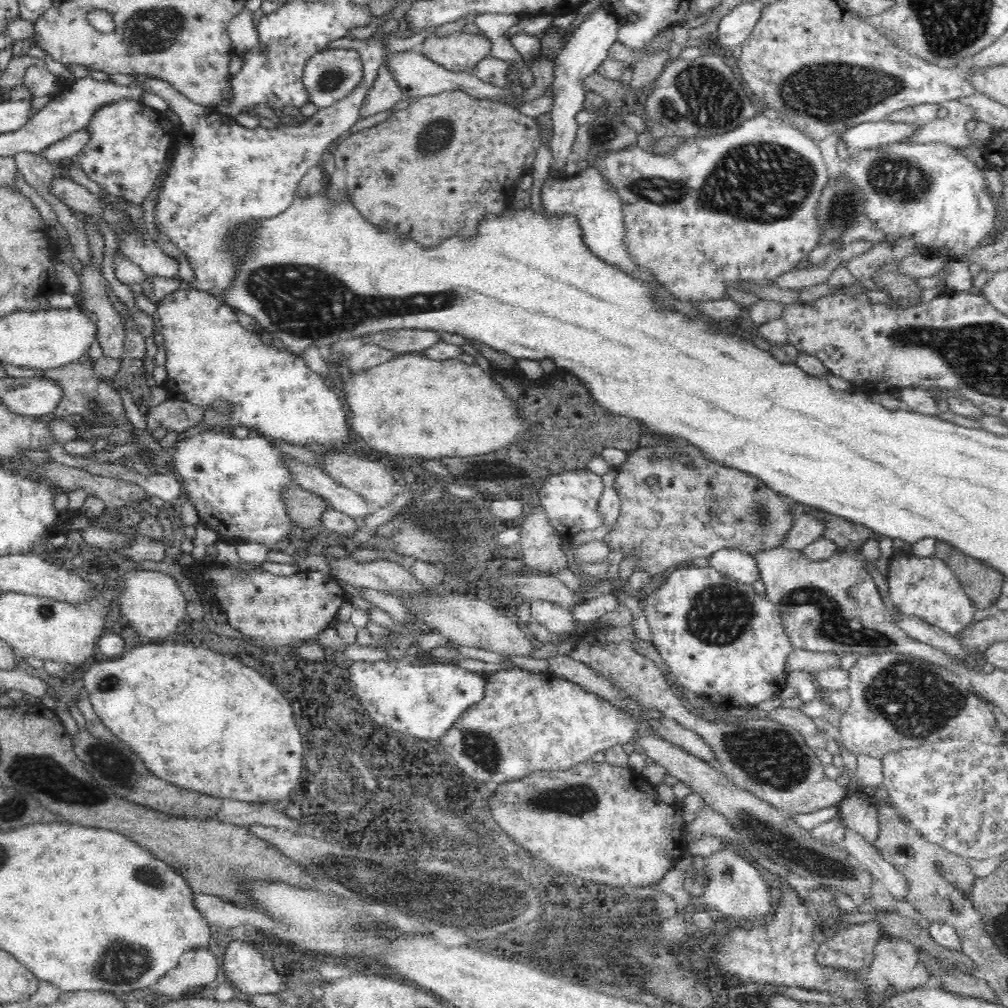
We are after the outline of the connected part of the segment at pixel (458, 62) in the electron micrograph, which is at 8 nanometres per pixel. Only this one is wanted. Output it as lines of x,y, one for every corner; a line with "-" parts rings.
456,31
443,37
428,36
418,49
436,64
461,73
472,70
477,62
486,58
490,46
491,40
482,33

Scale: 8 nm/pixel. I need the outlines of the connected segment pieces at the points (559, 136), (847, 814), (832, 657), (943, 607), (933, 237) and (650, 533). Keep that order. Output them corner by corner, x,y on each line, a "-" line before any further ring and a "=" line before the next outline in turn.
603,6
595,11
584,15
584,21
577,26
569,38
567,45
559,52
555,60
554,74
555,79
551,84
551,93
553,94
553,107
551,110
551,119
553,122
553,136
550,141
550,151
552,151
552,162
550,164
549,176
552,180
564,178
565,175
553,175
551,168
564,170
566,158
570,156
572,147
576,138
578,123
576,123
576,114
584,110
585,90
582,86
584,77
596,73
596,68
602,64
602,61
608,58
608,51
614,42
618,41
618,33
622,22
616,15
=
863,791
848,794
838,804
841,823
864,836
866,841
875,844
879,835
878,800
865,796
=
794,647
788,656
787,673
800,670
818,673
830,668
841,668
841,657
834,652
818,653
=
896,551
893,552
888,566
886,578
889,597
900,613
921,618
952,636
958,636
972,622
974,605
954,571
940,557
935,554
931,557
917,557
908,552
=
890,142
884,144
880,148
872,148
872,150
850,150
851,157
846,160
849,167
845,173
841,173
855,184
855,188
863,194
865,198
865,214
871,222
874,222
884,234
889,236
902,235
909,240
914,240
917,245
925,252
934,256
945,258
946,260
956,258
957,260
967,259
974,248
982,246
985,241
989,241
989,236
994,234
995,227
999,220
997,198
989,191
988,183
984,172
986,169
978,169
972,161
966,158
964,153
956,151
958,146
948,146
943,142
928,142
928,144
910,144
909,142
=
676,444
672,447
666,447
665,445
647,447
638,446
637,448
634,448
634,450
628,451
626,462
617,468
616,473
617,478
614,484
614,489
616,489
616,493
618,493
618,497
620,497
621,509
616,524
611,528
611,531
604,538
604,541
610,545
610,550
621,548
624,552
624,558
627,555
633,554
633,558
635,558
635,570
640,569
646,571
650,576
658,574
659,572
664,572
664,570
670,570
670,568
674,568
674,566
678,567
690,564
694,559
709,559
717,550
723,548
738,549
743,553
748,553
753,556
755,552
780,547
780,543
784,540
787,530
790,530
793,523
794,513
790,511
790,505
786,503
785,498
778,495
772,488
766,486
766,484
759,478
741,472
740,470
736,470
736,468
720,465
720,463
716,463
714,459
704,457
704,453
694,445

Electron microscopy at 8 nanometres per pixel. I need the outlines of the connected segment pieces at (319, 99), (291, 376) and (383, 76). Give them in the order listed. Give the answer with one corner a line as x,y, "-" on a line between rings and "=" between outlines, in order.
326,49
313,54
306,61
303,85
308,91
309,102
316,108
328,108
334,102
347,97
363,81
363,62
360,53
354,49
=
194,288
174,291
159,300
153,318
156,333
163,336
167,354
165,368
168,376
162,384
167,399
184,398
194,406
204,407
210,406
216,400
233,403
233,411
229,415
206,410
198,424
201,431
220,431
229,426
244,426
252,434
258,432
262,436
290,442
296,446
330,444
332,448
335,444
338,447
350,444
349,418
338,394
306,365
302,357
292,354
278,344
266,345
258,337
258,332
246,330
238,321
236,312
224,305
218,297
=
384,62
378,70
376,82
370,86
366,100
362,102
361,117
370,118
380,111
392,109
397,102
404,98
406,97
396,79
387,69
387,62

